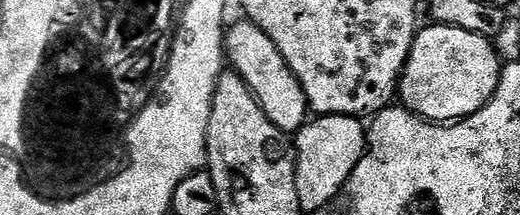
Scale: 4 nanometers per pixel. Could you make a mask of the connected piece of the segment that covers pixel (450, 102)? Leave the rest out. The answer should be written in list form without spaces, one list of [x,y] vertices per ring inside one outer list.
[[[430,23],[428,27],[429,28],[422,27],[417,35],[413,37],[411,54],[407,58],[405,69],[401,71],[401,79],[399,81],[400,103],[407,109],[407,111],[414,112],[416,116],[422,116],[425,120],[432,120],[434,122],[456,122],[458,120],[465,120],[471,114],[478,112],[478,110],[480,110],[480,108],[495,94],[495,90],[499,86],[503,61],[501,57],[497,55],[494,41],[490,39],[490,37],[471,34],[471,30],[459,30],[458,28],[447,26],[446,24]]]

